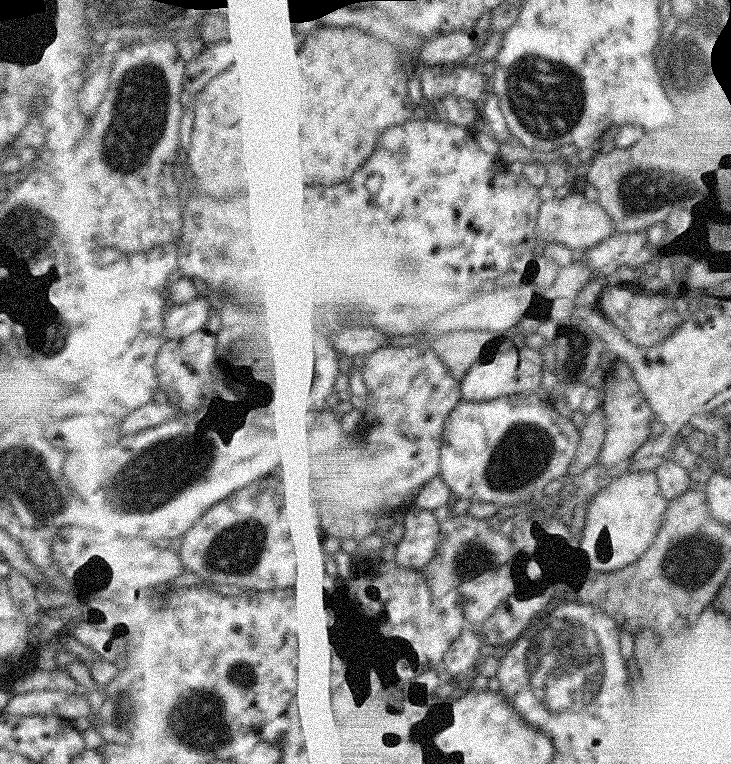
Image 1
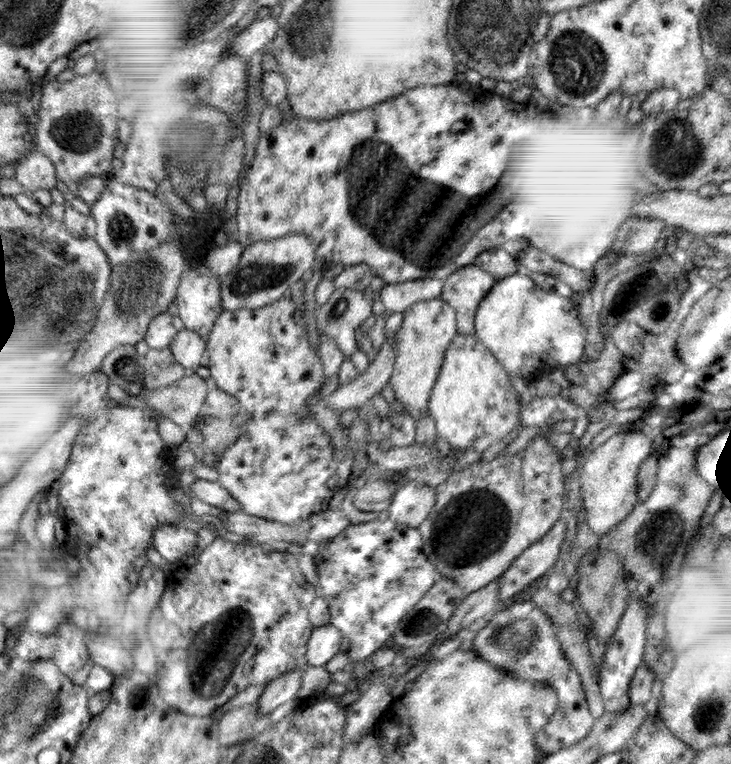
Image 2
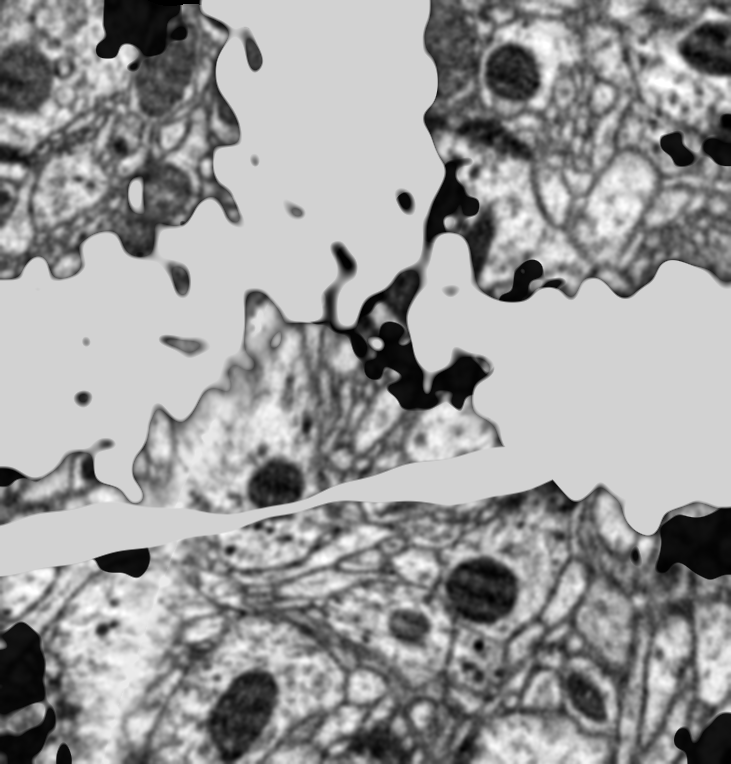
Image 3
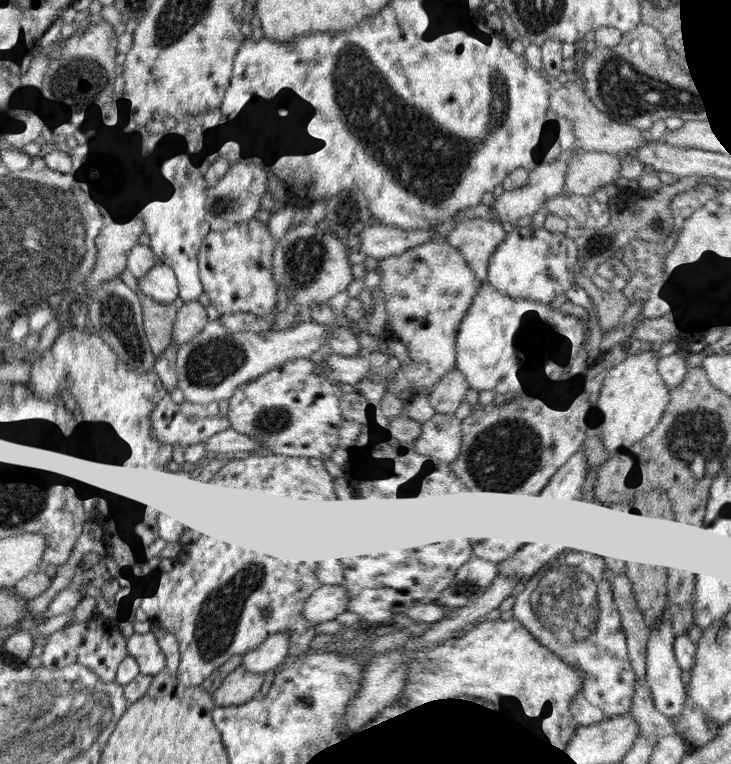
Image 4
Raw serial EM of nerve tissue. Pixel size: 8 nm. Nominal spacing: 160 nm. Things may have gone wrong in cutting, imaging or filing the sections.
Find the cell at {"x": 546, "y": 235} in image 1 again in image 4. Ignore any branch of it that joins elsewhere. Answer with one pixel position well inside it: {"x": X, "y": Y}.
{"x": 594, "y": 130}

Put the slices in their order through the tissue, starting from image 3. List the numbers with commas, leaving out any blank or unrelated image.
3, 2, 4, 1

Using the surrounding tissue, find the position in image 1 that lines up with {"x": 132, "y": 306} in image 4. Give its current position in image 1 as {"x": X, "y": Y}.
{"x": 47, "y": 455}

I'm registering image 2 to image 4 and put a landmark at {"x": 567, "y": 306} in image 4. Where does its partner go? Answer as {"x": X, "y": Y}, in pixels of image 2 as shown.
{"x": 549, "y": 378}

